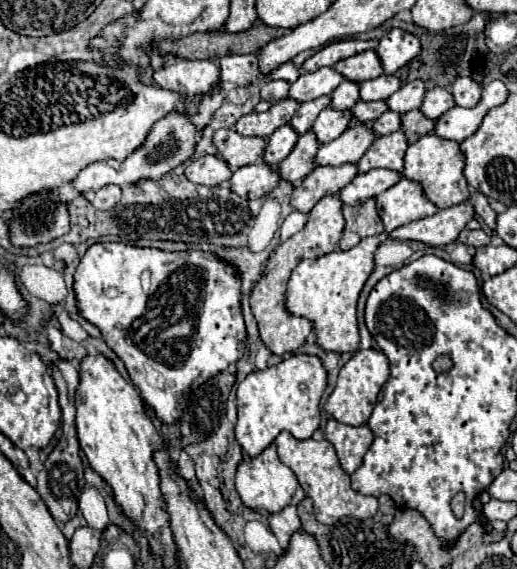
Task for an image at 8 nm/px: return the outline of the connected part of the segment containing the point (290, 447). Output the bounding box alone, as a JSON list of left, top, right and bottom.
[276,430,378,524]

